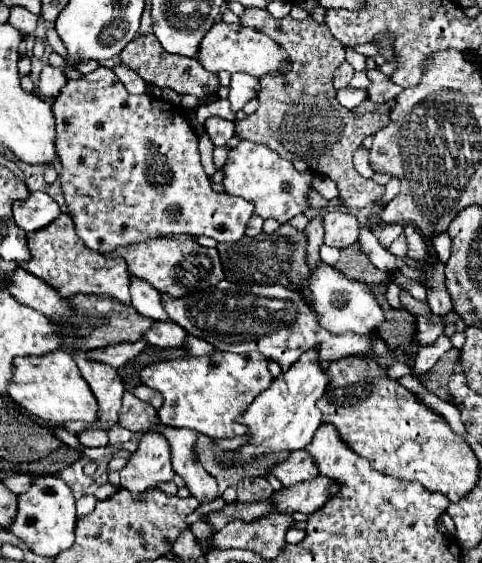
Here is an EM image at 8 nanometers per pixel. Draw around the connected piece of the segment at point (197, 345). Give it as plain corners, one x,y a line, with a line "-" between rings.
188,336
188,340
186,340
184,346
188,348
188,352
190,352
192,356
206,356
206,354
214,354
214,352
216,352
216,350
210,346
210,342
204,342
204,340
194,338
194,336

